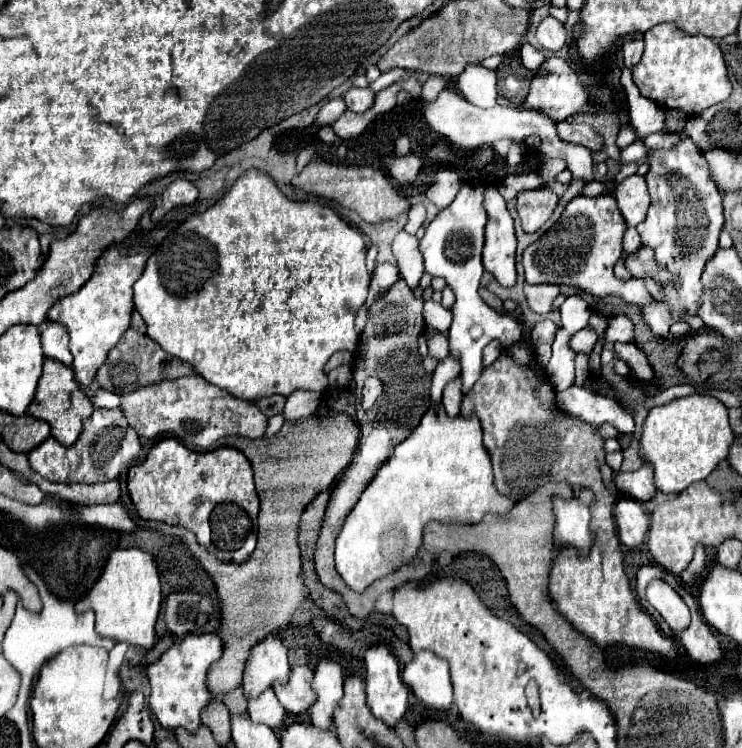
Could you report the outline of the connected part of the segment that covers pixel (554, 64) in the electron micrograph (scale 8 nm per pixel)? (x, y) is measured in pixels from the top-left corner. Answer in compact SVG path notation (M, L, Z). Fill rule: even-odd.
M556 56L546 58L546 60L542 62L542 66L538 68L536 76L532 78L526 104L528 104L532 110L538 110L540 114L548 116L554 124L564 122L564 120L568 120L570 116L574 116L574 114L578 114L578 112L594 112L594 110L596 110L596 108L590 104L590 94L588 94L588 90L578 82L576 72L574 72L562 58L556 58Z

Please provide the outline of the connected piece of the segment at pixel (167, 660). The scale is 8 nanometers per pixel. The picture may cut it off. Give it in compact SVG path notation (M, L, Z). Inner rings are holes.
M186 634L182 644L176 642L166 650L158 662L146 668L152 694L150 694L150 712L156 716L164 730L184 728L196 732L202 726L202 712L212 702L212 694L206 686L206 676L210 666L220 660L224 654L224 642L218 634Z

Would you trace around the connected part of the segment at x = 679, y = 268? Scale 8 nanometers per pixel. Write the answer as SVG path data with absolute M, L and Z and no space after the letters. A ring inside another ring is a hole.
M690 136L680 138L680 142L674 144L672 148L668 148L668 150L648 150L648 162L646 164L650 166L650 170L644 178L646 178L646 184L648 184L652 204L650 204L646 220L640 222L636 226L636 230L638 230L644 246L654 252L654 258L658 262L658 266L668 268L670 274L676 274L680 278L680 284L672 284L672 282L664 284L660 288L662 298L660 300L652 298L652 302L648 302L644 306L638 306L638 312L642 314L644 322L650 326L650 330L656 336L668 336L668 330L676 320L684 320L684 316L696 316L696 312L700 308L700 300L702 300L702 280L700 280L700 276L704 272L706 262L714 258L714 254L718 250L718 236L724 228L722 196L720 196L718 188L714 186L714 182L710 180L710 170L708 170L708 164L704 160L702 150L698 150L692 144Z

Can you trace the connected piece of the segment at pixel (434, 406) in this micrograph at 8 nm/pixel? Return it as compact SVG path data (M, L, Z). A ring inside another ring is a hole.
M448 356L444 362L440 362L432 374L432 386L430 386L430 410L438 410L442 402L442 392L448 382L456 378L456 360Z

